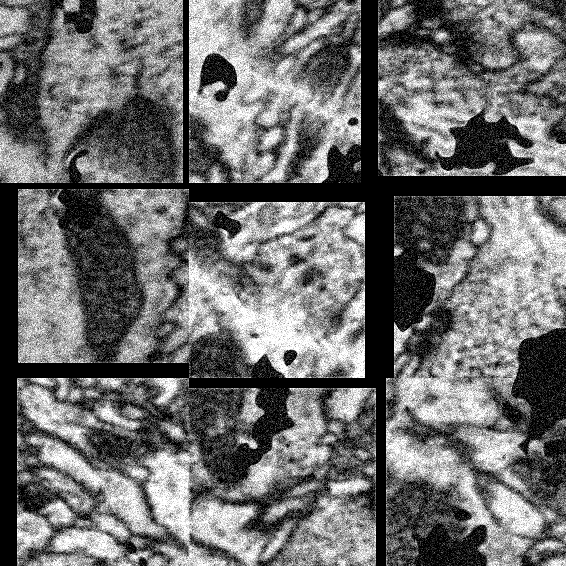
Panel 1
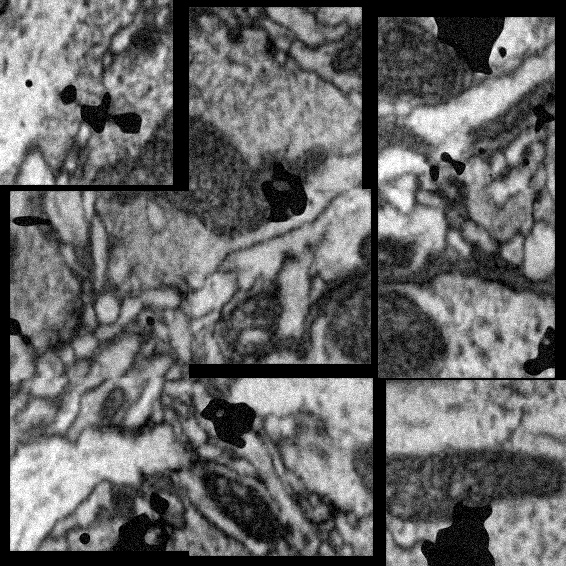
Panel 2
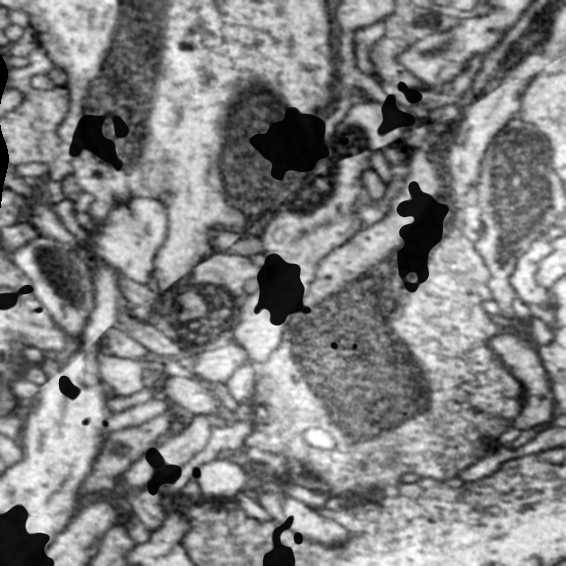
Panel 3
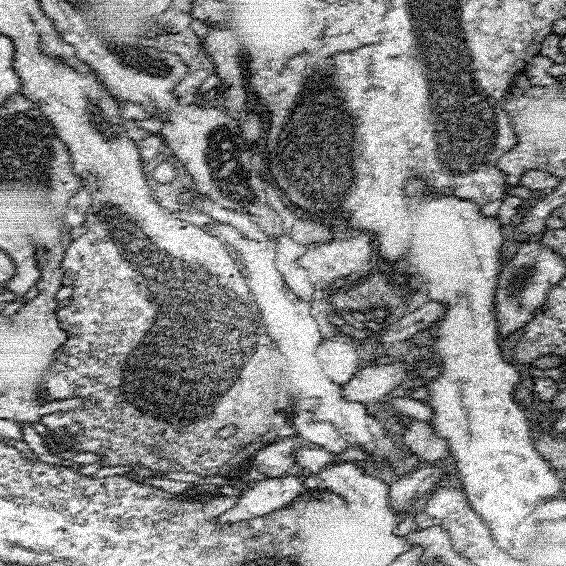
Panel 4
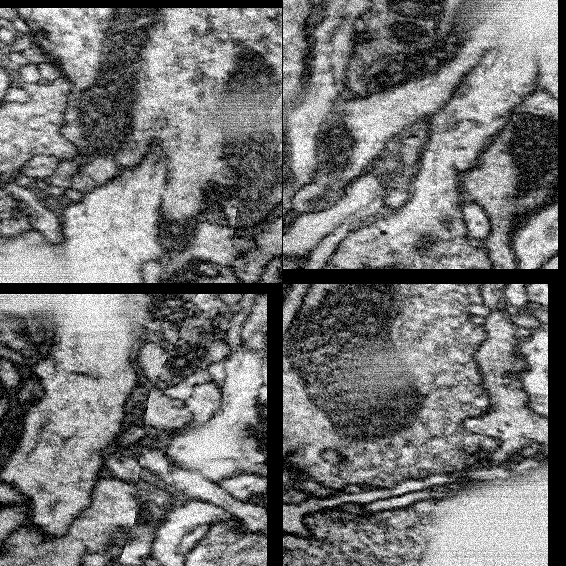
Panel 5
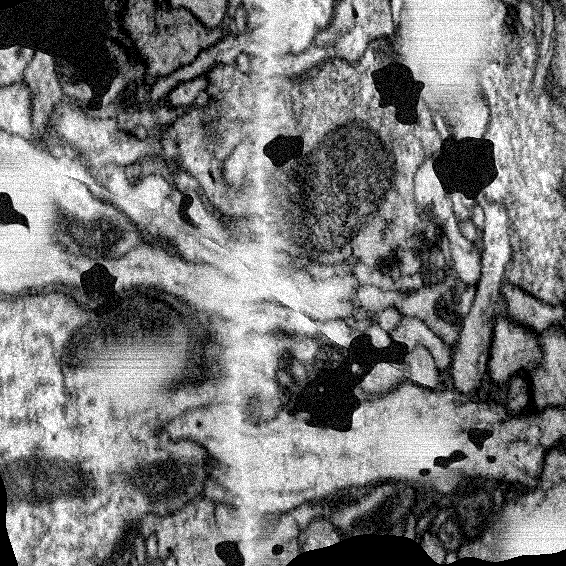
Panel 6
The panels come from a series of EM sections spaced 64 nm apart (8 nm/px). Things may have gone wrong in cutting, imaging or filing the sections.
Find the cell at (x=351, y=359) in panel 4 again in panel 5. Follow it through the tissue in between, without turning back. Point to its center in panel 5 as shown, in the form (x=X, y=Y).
(x=205, y=398)

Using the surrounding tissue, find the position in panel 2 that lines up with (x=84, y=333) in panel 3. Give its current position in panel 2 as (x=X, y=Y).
(x=192, y=476)

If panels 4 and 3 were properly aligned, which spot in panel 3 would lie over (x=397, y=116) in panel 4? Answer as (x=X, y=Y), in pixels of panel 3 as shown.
(x=183, y=107)

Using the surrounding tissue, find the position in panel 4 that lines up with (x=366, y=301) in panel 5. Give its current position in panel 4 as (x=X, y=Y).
(x=175, y=282)

